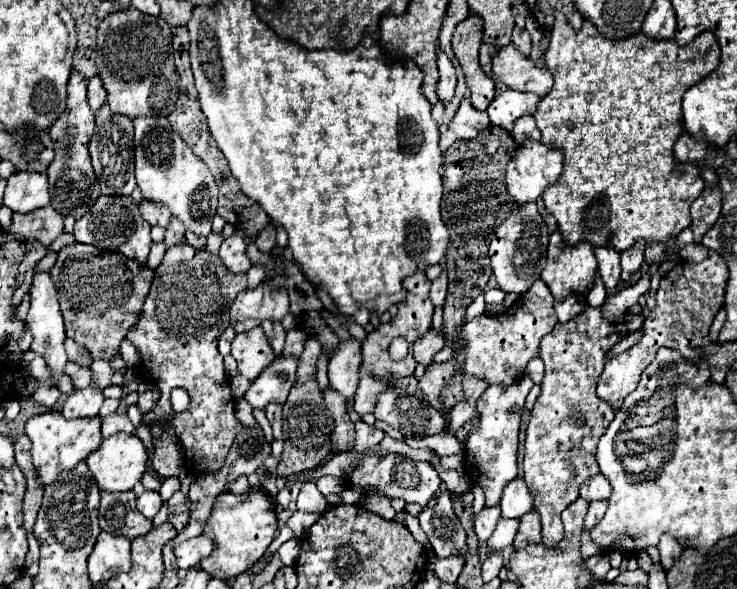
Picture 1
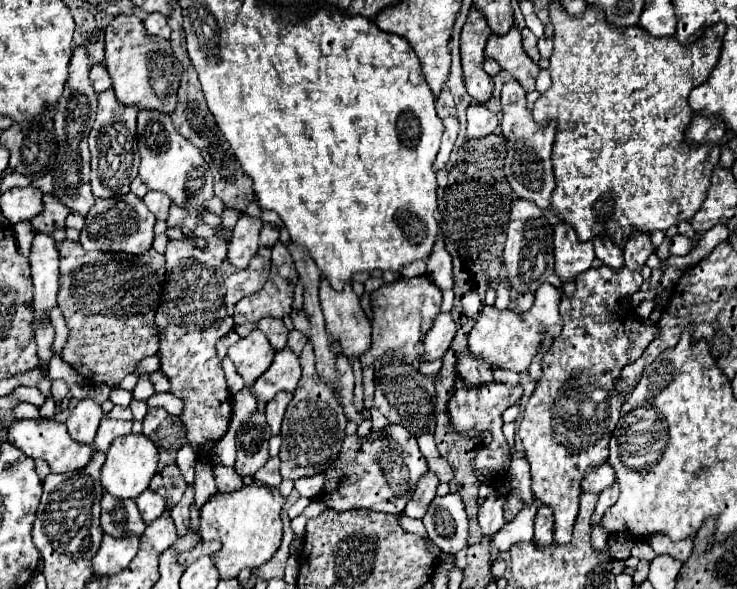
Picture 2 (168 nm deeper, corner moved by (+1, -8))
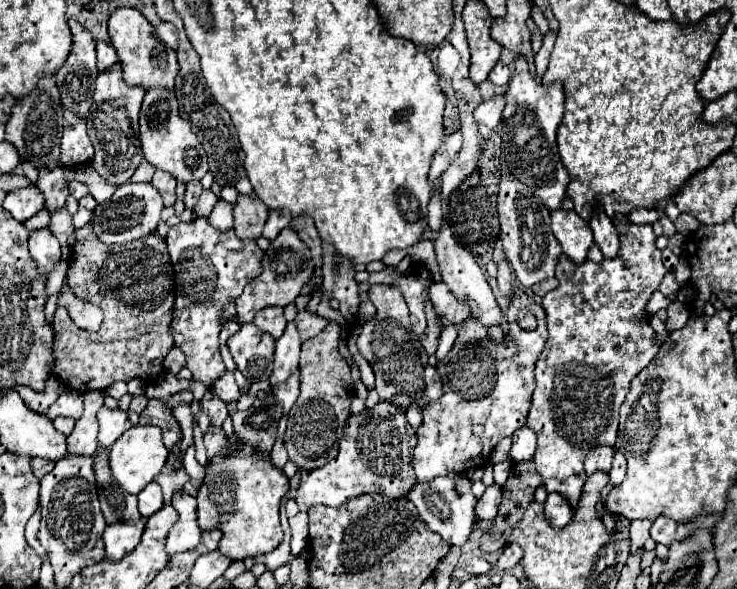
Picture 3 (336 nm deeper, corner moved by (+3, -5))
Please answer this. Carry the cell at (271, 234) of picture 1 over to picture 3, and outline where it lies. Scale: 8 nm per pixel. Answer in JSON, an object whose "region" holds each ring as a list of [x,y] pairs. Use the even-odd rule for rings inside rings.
{"region":[[[269,211],[269,219],[265,223],[263,237],[273,241],[281,233],[281,229],[285,229],[289,223],[291,223],[291,213],[289,211]]]}

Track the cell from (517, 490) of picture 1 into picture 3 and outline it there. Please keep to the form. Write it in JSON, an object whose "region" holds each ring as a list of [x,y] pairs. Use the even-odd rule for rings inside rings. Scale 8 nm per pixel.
{"region":[[[523,425],[521,429],[517,429],[517,431],[513,433],[511,459],[513,459],[515,463],[521,463],[521,461],[529,461],[529,459],[533,459],[535,445],[537,445],[537,435],[533,435],[533,429],[529,429],[527,425]]]}

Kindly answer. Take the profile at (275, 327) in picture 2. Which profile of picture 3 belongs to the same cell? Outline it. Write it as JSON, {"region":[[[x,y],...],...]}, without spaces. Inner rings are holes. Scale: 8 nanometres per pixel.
{"region":[[[265,307],[265,309],[261,309],[261,313],[257,313],[257,317],[253,319],[253,323],[255,323],[261,331],[273,335],[275,339],[279,339],[279,337],[283,335],[285,325],[287,325],[281,307]]]}

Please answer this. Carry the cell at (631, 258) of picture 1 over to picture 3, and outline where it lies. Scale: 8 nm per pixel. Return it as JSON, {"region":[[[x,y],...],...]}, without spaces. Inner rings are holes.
{"region":[[[615,217],[613,223],[615,223],[615,229],[617,229],[619,241],[621,241],[621,247],[619,247],[617,257],[613,257],[613,259],[603,259],[601,263],[585,261],[583,265],[575,265],[575,263],[569,261],[565,255],[561,255],[559,261],[557,261],[557,269],[555,269],[555,277],[557,277],[559,285],[557,285],[557,289],[549,291],[549,293],[543,297],[543,307],[545,307],[545,311],[547,311],[547,323],[549,323],[549,339],[547,339],[545,349],[541,351],[541,355],[539,355],[539,359],[537,359],[537,363],[535,363],[535,385],[537,385],[537,387],[535,387],[535,391],[533,391],[531,409],[529,409],[529,415],[527,415],[527,425],[537,433],[537,451],[535,451],[533,461],[535,461],[537,473],[541,473],[541,477],[543,477],[545,489],[547,489],[549,493],[555,491],[555,493],[565,495],[573,507],[577,507],[579,497],[581,497],[583,483],[585,483],[585,479],[587,479],[585,469],[583,469],[583,457],[587,455],[589,449],[593,449],[593,447],[597,447],[597,445],[615,445],[617,427],[619,427],[619,407],[621,407],[621,403],[625,401],[625,395],[627,395],[627,391],[629,391],[629,383],[631,383],[631,379],[633,379],[641,369],[645,369],[645,367],[649,365],[649,361],[657,355],[657,349],[659,349],[657,345],[653,345],[653,341],[649,341],[649,339],[655,337],[655,331],[653,331],[649,319],[645,319],[645,317],[647,317],[647,311],[645,311],[647,301],[649,301],[651,295],[659,289],[659,285],[661,285],[661,281],[663,281],[665,273],[667,273],[667,269],[665,269],[665,265],[663,265],[663,261],[661,261],[661,251],[655,247],[657,235],[653,233],[651,225],[633,225],[627,217]]]}

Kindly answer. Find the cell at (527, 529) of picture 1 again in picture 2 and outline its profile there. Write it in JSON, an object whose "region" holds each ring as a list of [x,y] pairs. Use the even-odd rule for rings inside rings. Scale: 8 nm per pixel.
{"region":[[[543,504],[537,508],[537,514],[535,514],[533,544],[537,548],[547,548],[549,544],[553,544],[553,514],[551,514],[551,508]]]}

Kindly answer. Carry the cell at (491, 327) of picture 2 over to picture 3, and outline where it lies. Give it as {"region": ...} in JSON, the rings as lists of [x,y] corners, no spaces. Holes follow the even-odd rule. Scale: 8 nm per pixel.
{"region":[[[447,219],[441,221],[441,229],[439,229],[437,237],[433,239],[433,245],[435,245],[435,253],[437,253],[441,277],[449,285],[449,289],[455,293],[455,297],[461,299],[461,301],[467,299],[467,303],[471,307],[471,315],[475,315],[485,327],[499,323],[501,321],[501,309],[499,309],[493,293],[491,293],[491,287],[489,287],[489,283],[485,279],[485,273],[477,265],[475,257],[455,239],[455,235],[453,235]]]}

